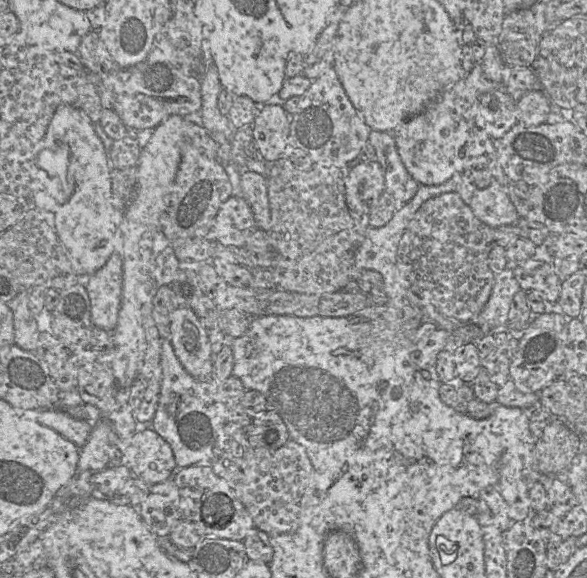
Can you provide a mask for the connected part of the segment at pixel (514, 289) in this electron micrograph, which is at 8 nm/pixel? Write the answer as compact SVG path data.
M511 266L496 274L486 305L471 322L485 333L492 333L506 326L513 297L520 289Z

